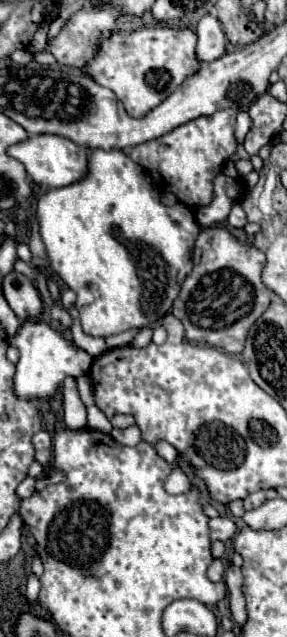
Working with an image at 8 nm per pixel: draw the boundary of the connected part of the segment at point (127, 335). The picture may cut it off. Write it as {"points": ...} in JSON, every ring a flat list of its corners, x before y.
{"points":[[128,329,128,331,124,331,124,333,118,333,118,335,112,335,112,337,108,337,106,339,106,345,108,345,108,349,112,349,112,347,124,347,124,345,128,345,134,337,136,337,136,333,138,333,140,329]]}

